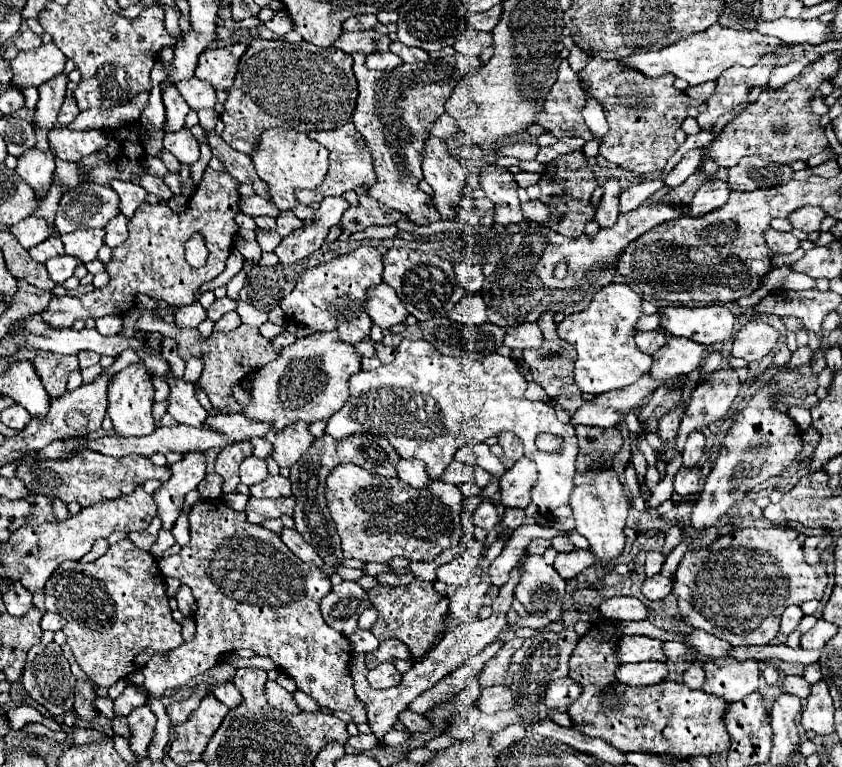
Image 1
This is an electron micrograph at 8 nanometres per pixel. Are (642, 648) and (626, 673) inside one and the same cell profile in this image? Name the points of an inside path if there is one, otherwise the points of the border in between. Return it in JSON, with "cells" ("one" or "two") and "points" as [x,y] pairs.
{"cells":"two","points":[[619,662],[635,663],[644,662],[645,660],[667,662]]}

